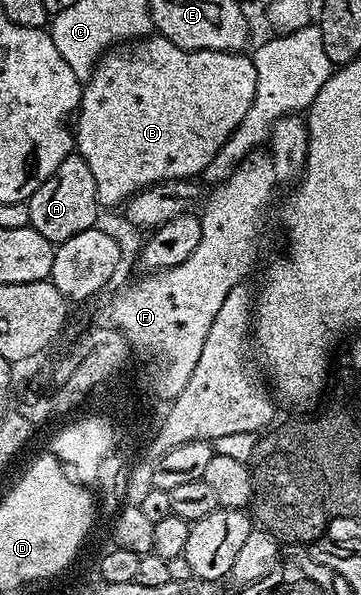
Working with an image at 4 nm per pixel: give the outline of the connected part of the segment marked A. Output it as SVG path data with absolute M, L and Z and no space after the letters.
M77 154L66 156L64 162L60 162L60 166L56 166L56 170L52 170L50 177L30 195L28 203L30 205L30 227L44 234L44 238L48 238L55 246L64 243L68 238L76 238L76 234L95 227L99 223L100 205L96 194L96 182L92 178L92 170L88 170L88 162L84 162L84 158Z

